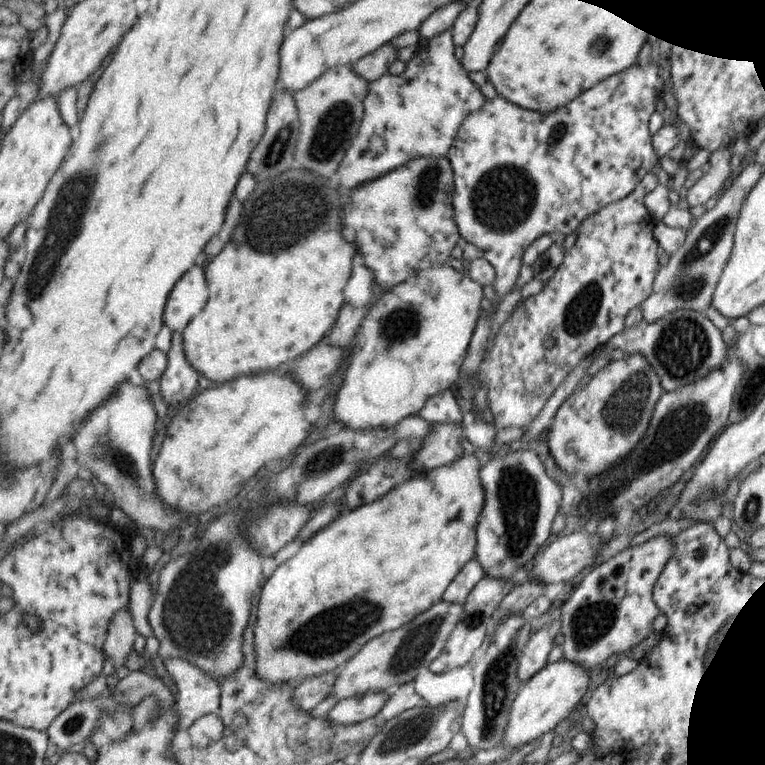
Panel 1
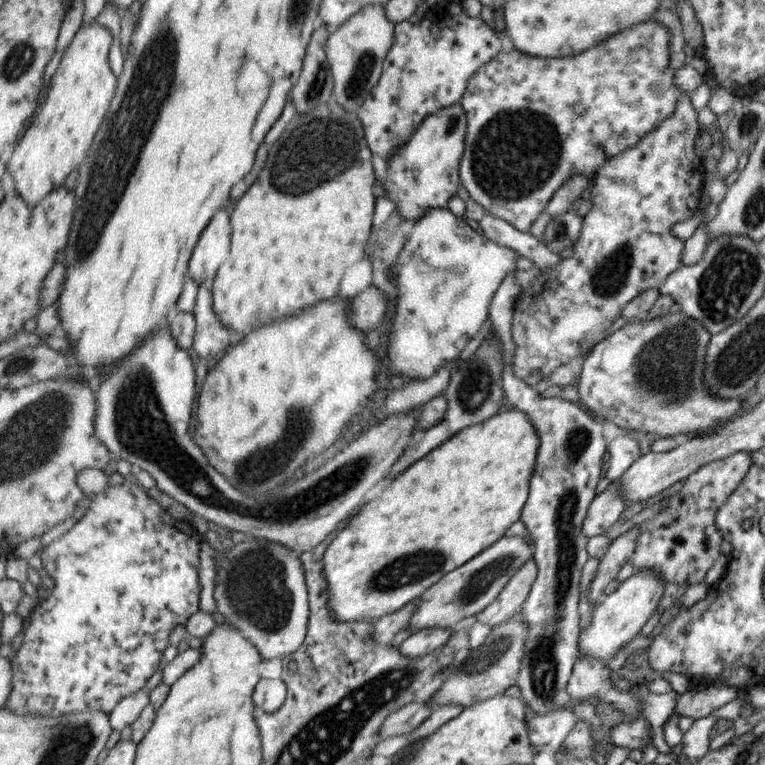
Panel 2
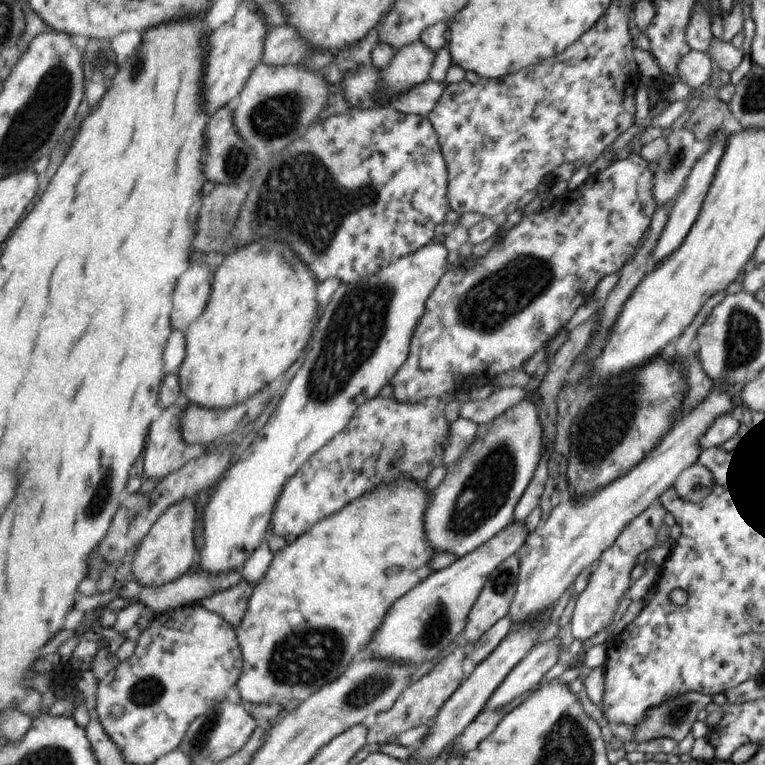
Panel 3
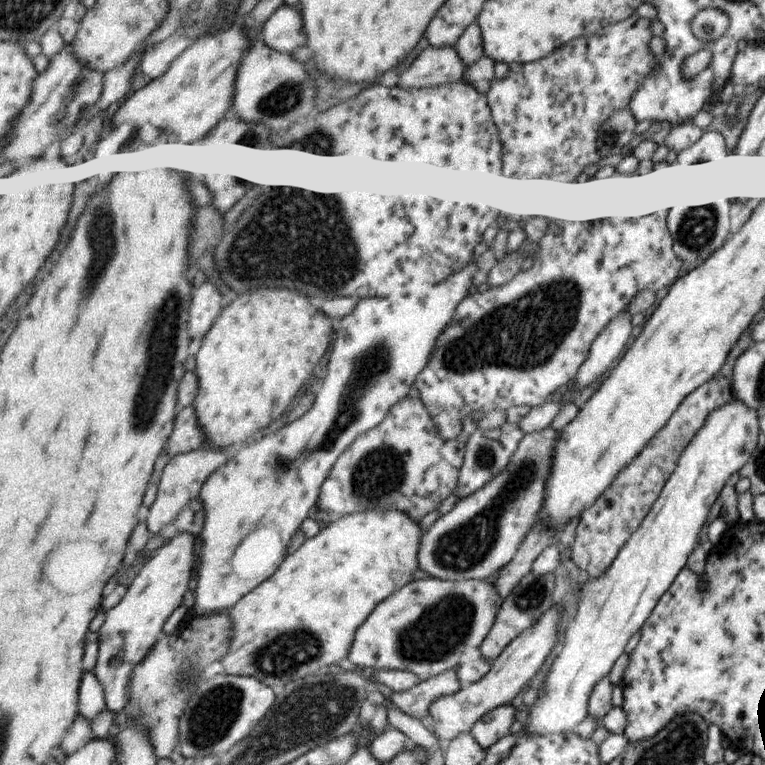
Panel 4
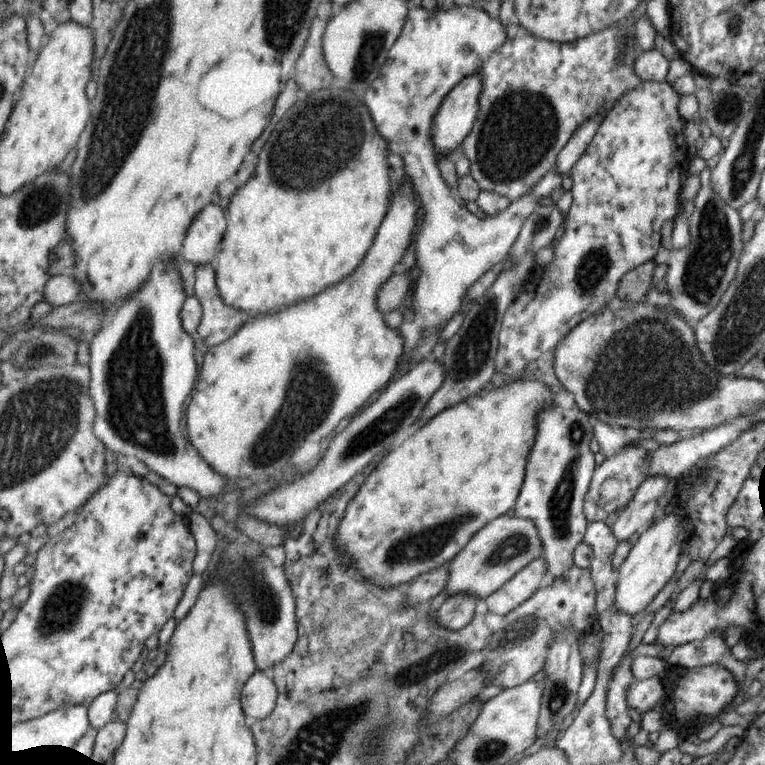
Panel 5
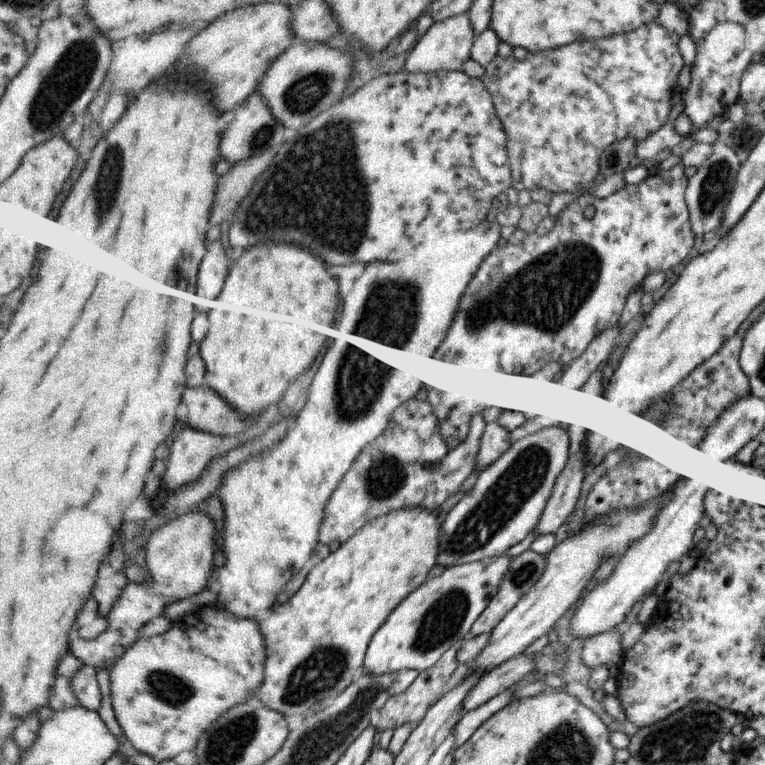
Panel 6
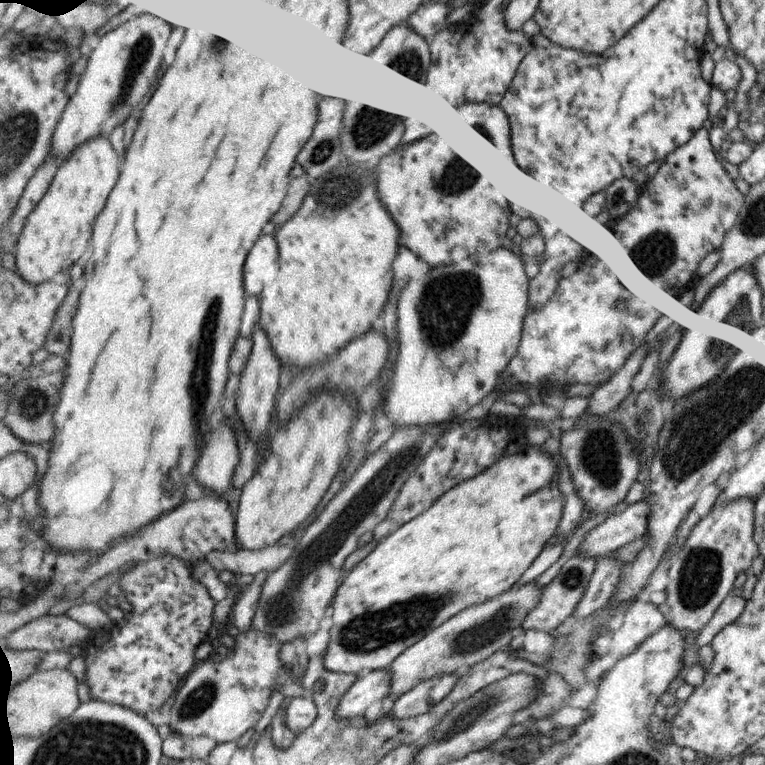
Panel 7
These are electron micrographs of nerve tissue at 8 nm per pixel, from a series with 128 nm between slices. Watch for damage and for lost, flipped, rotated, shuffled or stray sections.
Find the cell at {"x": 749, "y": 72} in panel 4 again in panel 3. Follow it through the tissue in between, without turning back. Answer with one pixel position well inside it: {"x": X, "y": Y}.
{"x": 696, "y": 68}

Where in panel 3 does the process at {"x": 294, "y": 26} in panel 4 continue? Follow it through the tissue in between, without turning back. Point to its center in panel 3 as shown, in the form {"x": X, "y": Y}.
{"x": 283, "y": 47}

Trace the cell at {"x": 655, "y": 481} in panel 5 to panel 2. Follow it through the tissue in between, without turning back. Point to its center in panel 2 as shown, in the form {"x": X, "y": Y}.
{"x": 623, "y": 550}

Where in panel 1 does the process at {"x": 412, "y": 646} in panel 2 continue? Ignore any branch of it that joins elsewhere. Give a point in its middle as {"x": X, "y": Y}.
{"x": 346, "y": 713}

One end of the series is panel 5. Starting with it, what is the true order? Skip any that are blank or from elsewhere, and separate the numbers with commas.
5, 2, 1, 7, 3, 6, 4

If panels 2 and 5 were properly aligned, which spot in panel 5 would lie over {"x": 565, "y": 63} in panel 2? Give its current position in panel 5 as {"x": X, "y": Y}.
{"x": 563, "y": 46}

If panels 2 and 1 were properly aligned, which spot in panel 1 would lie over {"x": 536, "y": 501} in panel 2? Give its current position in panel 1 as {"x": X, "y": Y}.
{"x": 486, "y": 556}

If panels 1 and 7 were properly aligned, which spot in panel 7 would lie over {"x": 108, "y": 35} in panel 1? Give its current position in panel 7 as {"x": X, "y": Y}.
{"x": 153, "y": 51}

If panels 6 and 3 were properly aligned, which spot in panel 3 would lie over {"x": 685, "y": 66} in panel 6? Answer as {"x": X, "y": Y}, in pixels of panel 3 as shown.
{"x": 631, "y": 65}

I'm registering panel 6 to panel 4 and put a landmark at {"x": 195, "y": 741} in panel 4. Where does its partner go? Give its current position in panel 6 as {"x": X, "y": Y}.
{"x": 202, "y": 762}

